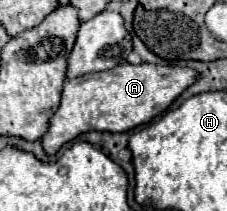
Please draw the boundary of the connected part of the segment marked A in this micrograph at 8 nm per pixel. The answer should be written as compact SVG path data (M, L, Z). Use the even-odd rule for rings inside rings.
M127 62L115 66L113 70L107 72L91 72L79 78L71 78L63 82L63 94L61 94L61 104L57 108L57 112L51 116L49 120L49 128L45 132L45 136L41 138L43 150L45 154L53 156L63 144L71 142L73 138L77 138L79 134L97 130L97 132L129 132L135 126L141 126L149 120L153 120L155 116L159 116L161 112L165 112L169 108L169 104L187 88L195 82L197 72L189 70L189 68L179 68L179 66L163 66L163 64L137 64L131 66Z

